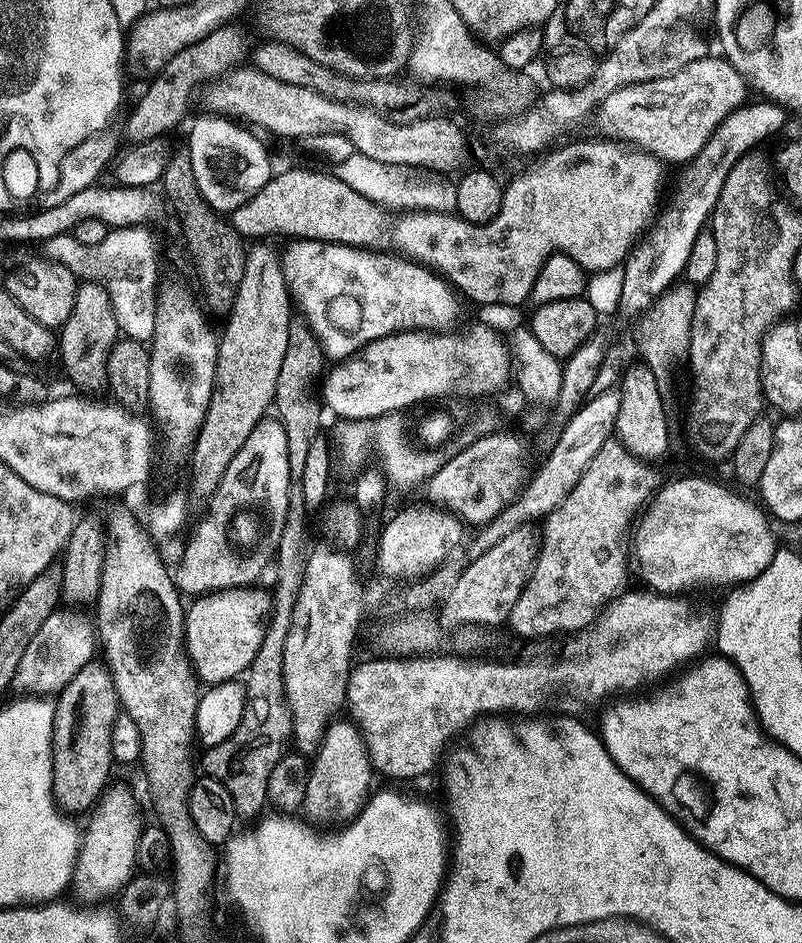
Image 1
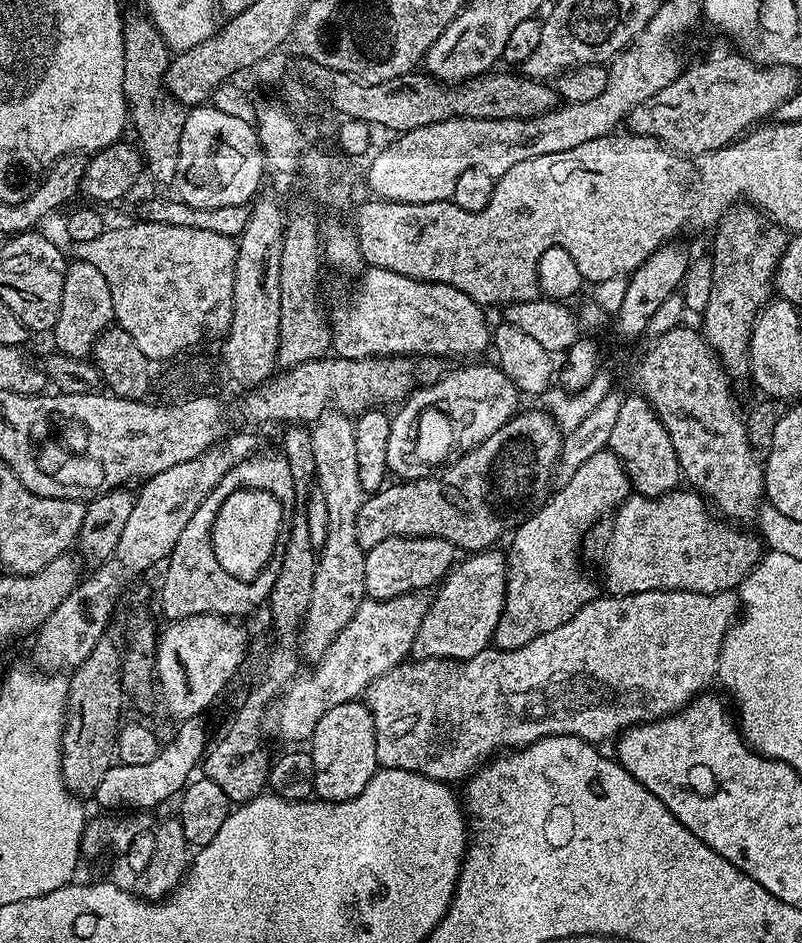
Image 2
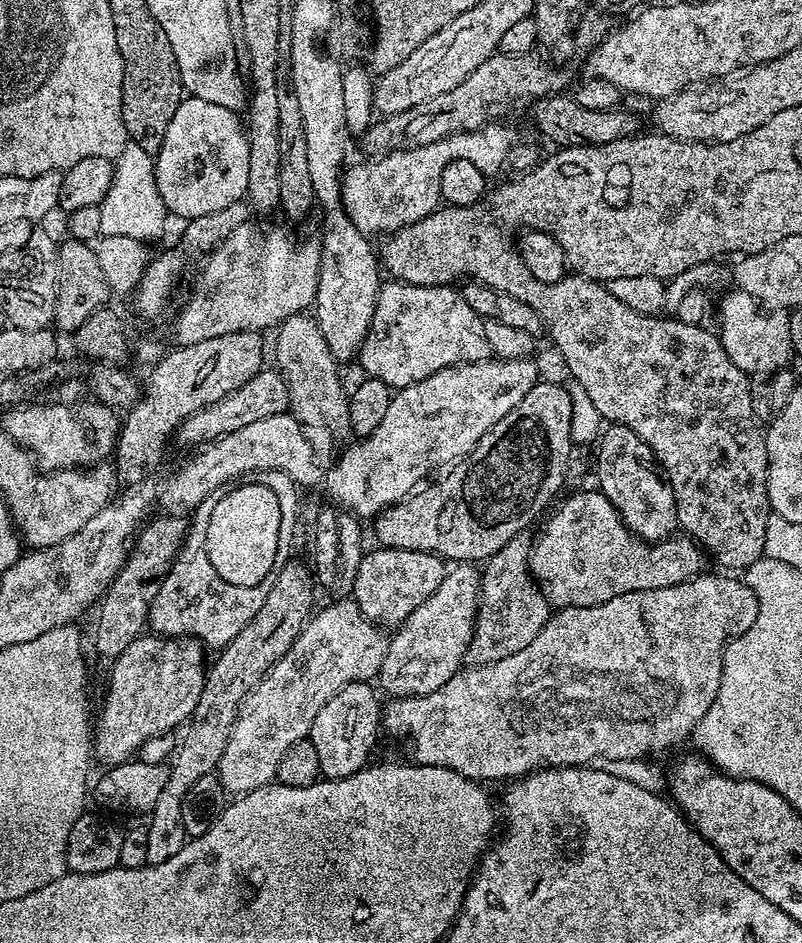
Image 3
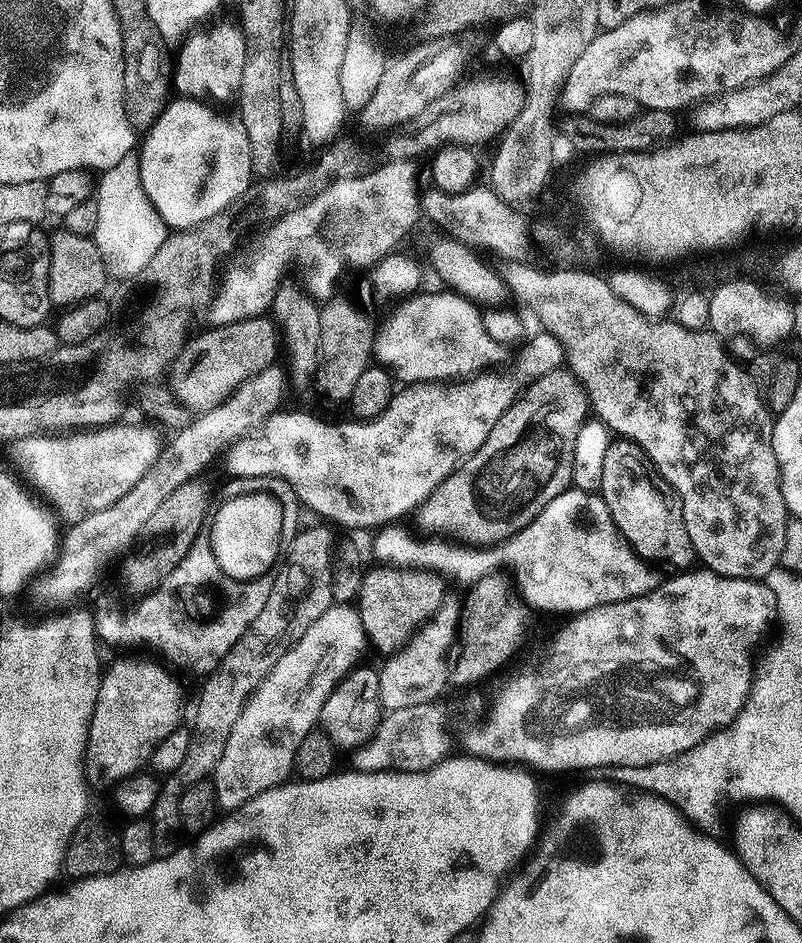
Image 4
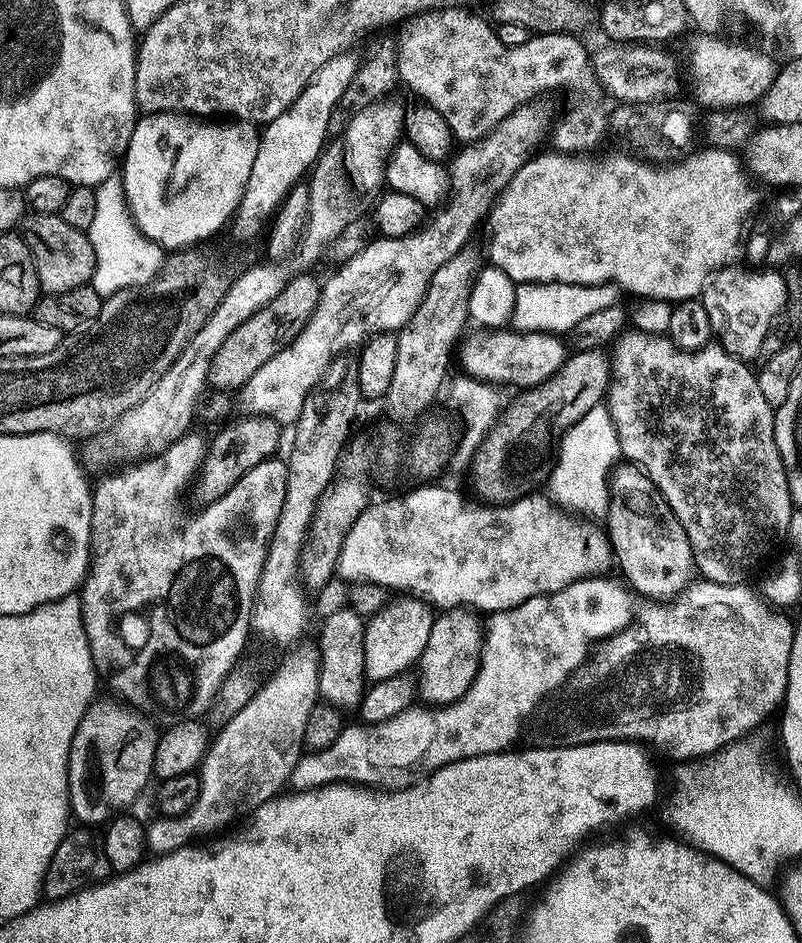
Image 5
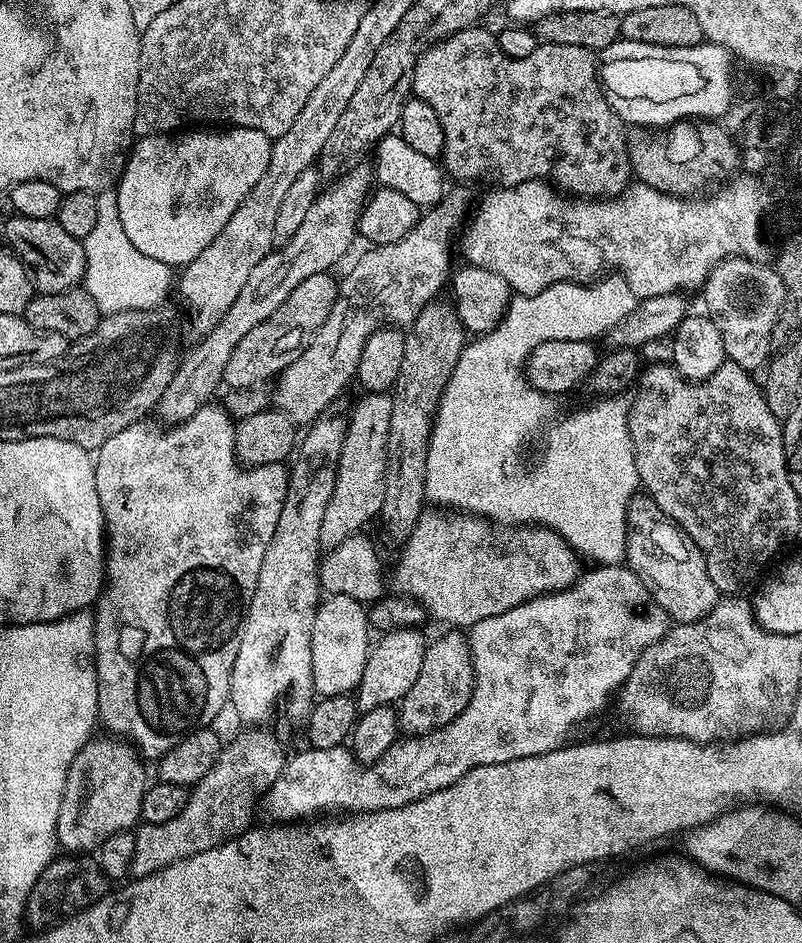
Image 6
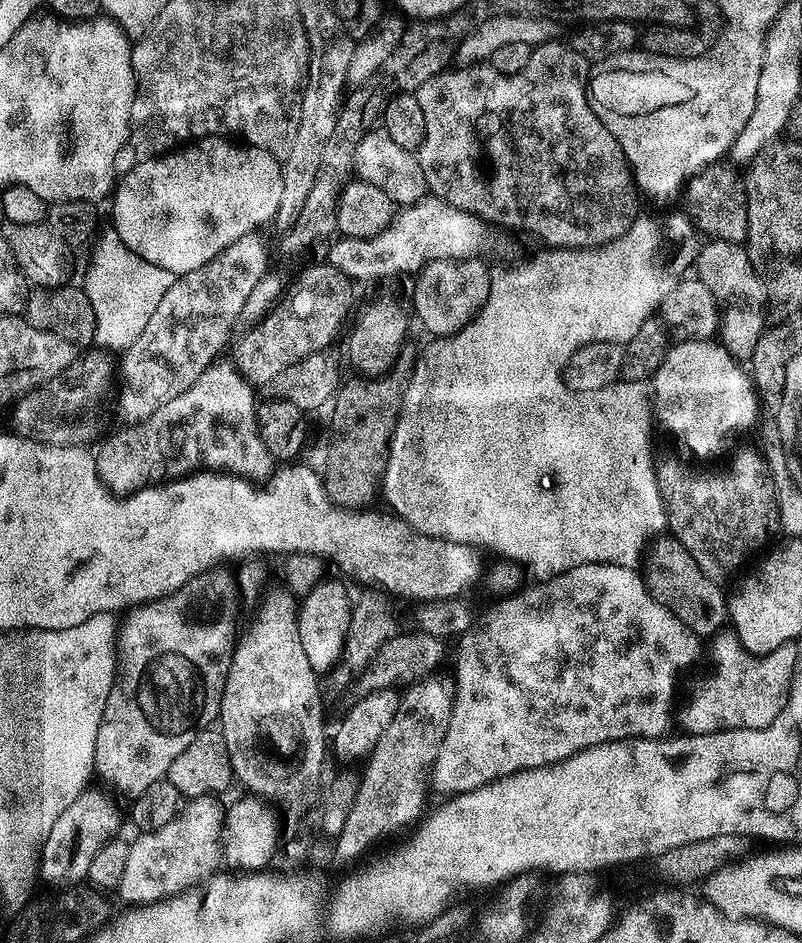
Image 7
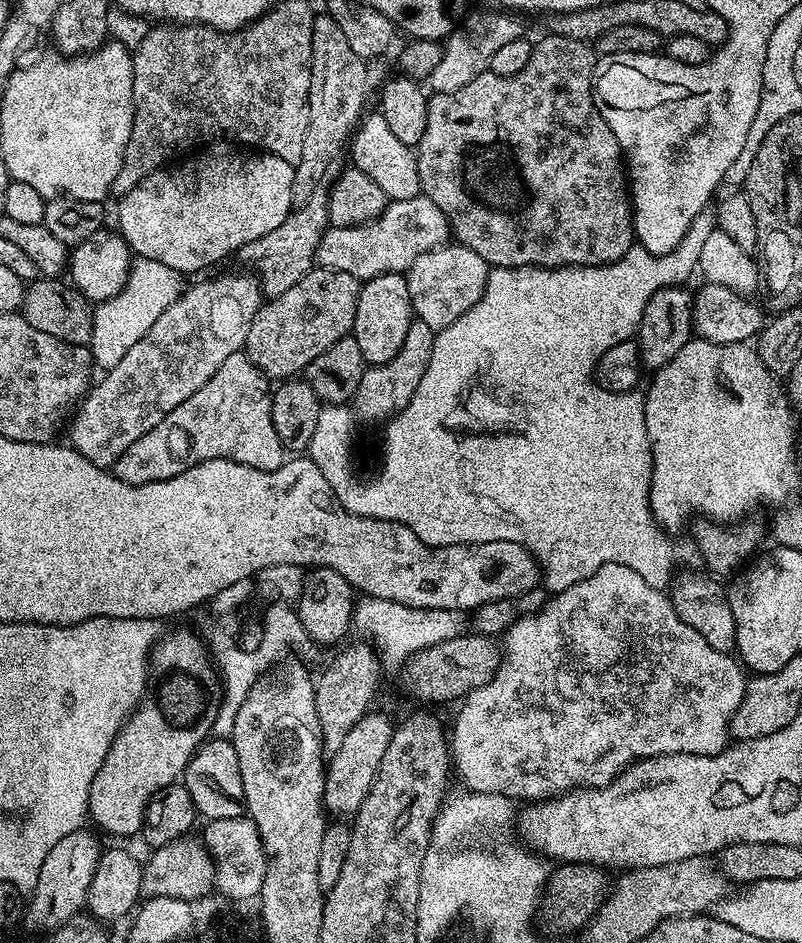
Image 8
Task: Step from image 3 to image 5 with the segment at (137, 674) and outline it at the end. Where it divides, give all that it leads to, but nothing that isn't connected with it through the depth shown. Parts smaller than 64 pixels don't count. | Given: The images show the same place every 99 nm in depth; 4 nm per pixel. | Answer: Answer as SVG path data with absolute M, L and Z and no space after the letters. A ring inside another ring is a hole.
M97 699L86 710L86 714L82 718L82 722L78 726L78 730L74 734L72 739L72 745L70 746L70 754L68 755L68 803L70 805L70 812L73 817L76 816L81 820L81 825L92 826L88 824L100 824L112 820L114 814L119 813L121 810L127 809L127 804L132 804L140 796L140 791L148 784L148 779L153 779L154 773L152 771L152 763L154 762L154 752L156 750L156 741L158 739L158 729L150 724L144 717L139 716L135 712L135 707L129 706L127 703L119 702L120 704L112 700L100 700Z

